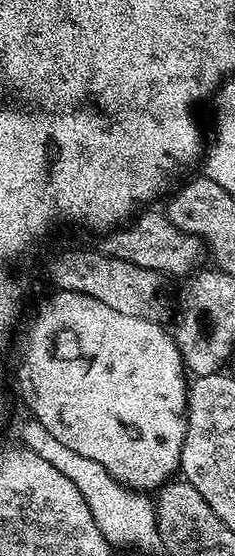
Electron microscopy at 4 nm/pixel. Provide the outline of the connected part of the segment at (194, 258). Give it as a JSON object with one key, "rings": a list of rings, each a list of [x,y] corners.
{"rings":[[[147,208],[136,213],[126,224],[110,231],[104,237],[107,239],[101,243],[103,253],[117,256],[121,260],[129,260],[129,264],[141,264],[143,268],[160,270],[165,276],[187,276],[198,271],[205,262],[203,240],[195,234],[181,232],[181,228],[177,228],[168,220],[166,213],[159,211],[158,214],[151,209],[155,208]]]}

